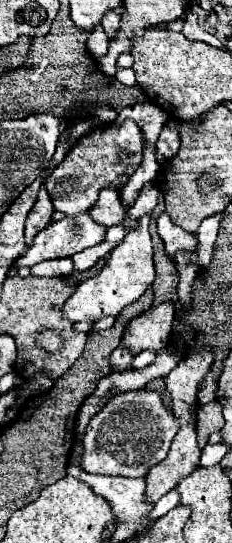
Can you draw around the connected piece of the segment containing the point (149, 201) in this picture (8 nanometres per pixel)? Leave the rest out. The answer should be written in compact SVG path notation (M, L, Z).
M155 182L151 184L145 184L143 190L139 192L135 204L127 210L129 212L129 218L141 218L143 214L151 212L155 206L157 206L157 196L159 196L159 188Z

